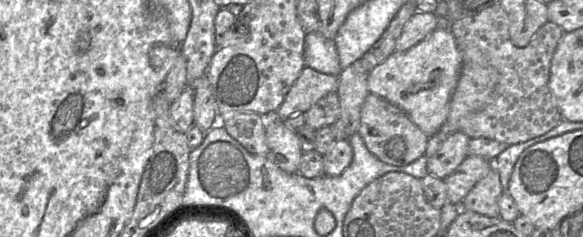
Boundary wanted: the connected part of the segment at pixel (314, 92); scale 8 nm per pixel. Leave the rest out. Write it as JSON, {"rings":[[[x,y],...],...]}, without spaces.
{"rings":[[[304,67],[275,115],[278,119],[287,119],[303,114],[330,92],[337,92],[338,76],[320,73],[310,67]]]}

